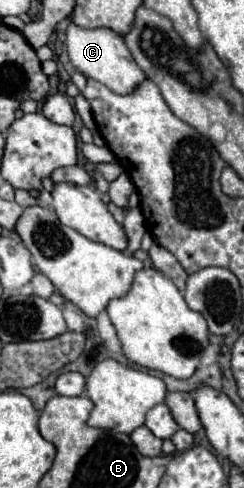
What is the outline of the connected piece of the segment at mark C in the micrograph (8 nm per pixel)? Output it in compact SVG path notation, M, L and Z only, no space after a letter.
M74 24L68 26L66 30L66 50L70 56L72 66L82 72L86 78L98 80L116 94L132 94L144 80L146 74L140 70L140 66L134 62L130 50L124 44L124 38L114 34L112 30L106 28L96 28L96 30L82 30Z

